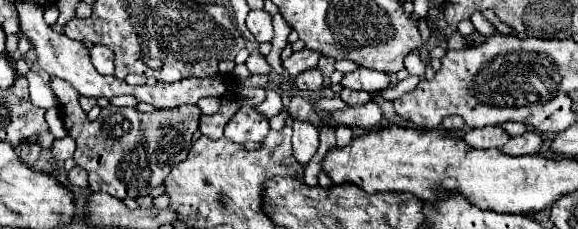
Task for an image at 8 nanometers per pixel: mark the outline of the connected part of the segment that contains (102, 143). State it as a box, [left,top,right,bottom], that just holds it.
[51,78,199,200]

